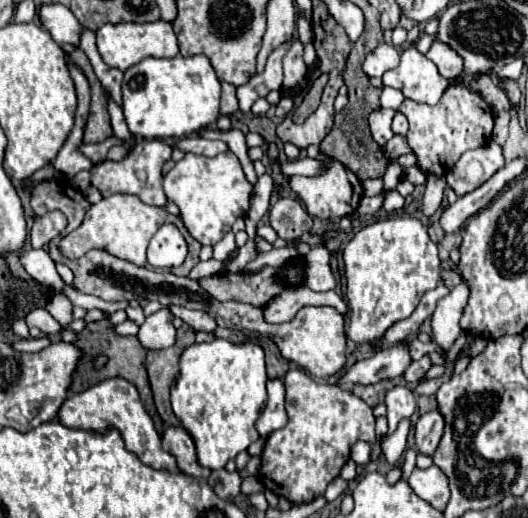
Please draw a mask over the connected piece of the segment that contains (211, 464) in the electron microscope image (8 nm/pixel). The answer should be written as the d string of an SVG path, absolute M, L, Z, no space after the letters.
M214 339L210 343L194 343L182 353L180 375L172 387L172 409L182 427L192 435L202 467L212 471L222 469L230 459L246 451L248 445L260 437L254 423L266 405L266 381L268 375L264 367L264 351L258 345L234 345L226 339Z

